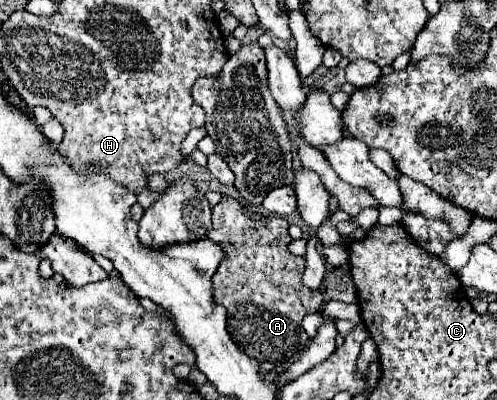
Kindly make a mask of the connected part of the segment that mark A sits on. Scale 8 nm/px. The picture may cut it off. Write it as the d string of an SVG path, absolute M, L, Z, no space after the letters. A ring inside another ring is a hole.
M222 196L222 200L212 208L212 230L208 238L222 244L222 248L226 248L226 260L222 260L216 274L212 276L214 302L228 310L228 332L234 344L250 358L256 358L260 364L260 372L268 374L276 366L298 358L306 350L308 334L302 328L302 318L306 314L318 312L320 306L324 304L324 298L320 290L310 290L300 280L304 270L304 258L294 256L288 250L288 242L292 240L288 234L288 226L290 226L288 220L274 214L258 214L256 220L246 212L248 206L230 196ZM232 216L240 216L240 218L232 222Z

